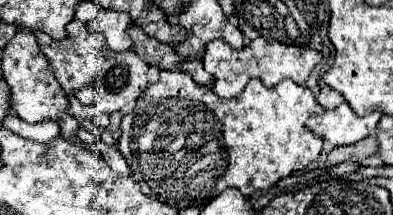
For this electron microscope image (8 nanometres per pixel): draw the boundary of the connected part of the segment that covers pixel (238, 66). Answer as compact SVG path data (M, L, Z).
M257 37L255 41L251 41L247 47L239 49L239 51L231 49L231 45L227 45L223 41L211 41L203 53L203 67L215 77L213 91L223 99L231 99L233 95L239 95L245 89L247 81L253 77L261 79L265 87L275 87L281 79L291 79L297 85L305 85L309 73L321 61L321 57L323 55L311 47L283 45L277 41L265 43L261 37Z

